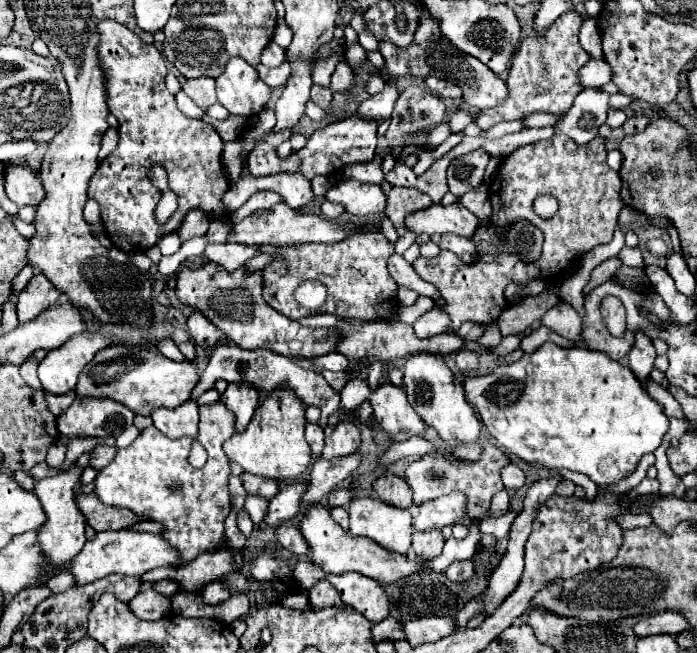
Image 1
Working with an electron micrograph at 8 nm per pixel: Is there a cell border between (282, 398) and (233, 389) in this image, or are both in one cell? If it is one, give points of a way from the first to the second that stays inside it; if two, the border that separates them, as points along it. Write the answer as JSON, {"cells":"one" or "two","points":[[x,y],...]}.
{"cells":"two","points":[[237,432],[243,432],[244,428],[248,427],[256,408],[261,402],[262,396]]}

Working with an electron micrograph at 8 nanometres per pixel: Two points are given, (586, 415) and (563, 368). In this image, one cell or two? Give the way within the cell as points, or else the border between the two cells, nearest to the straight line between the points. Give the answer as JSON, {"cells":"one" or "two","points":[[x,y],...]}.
{"cells":"one","points":[[592,411]]}

